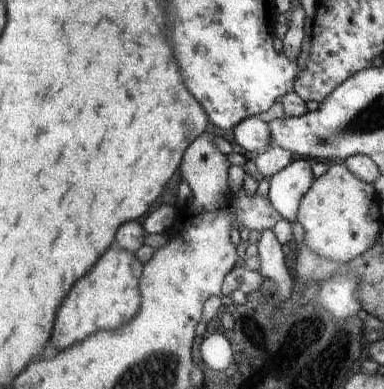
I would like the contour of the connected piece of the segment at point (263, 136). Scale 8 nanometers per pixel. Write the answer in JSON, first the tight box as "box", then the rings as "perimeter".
{"box":[233,115,272,152],"perimeter":[[[257,115],[246,117],[233,131],[234,140],[248,152],[260,152],[272,146],[268,123]]]}

